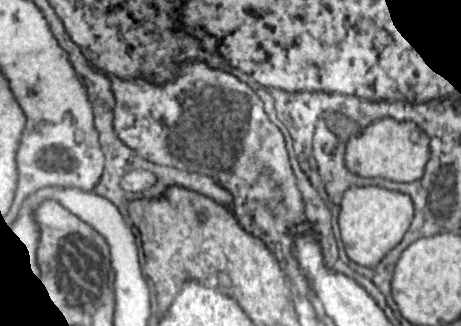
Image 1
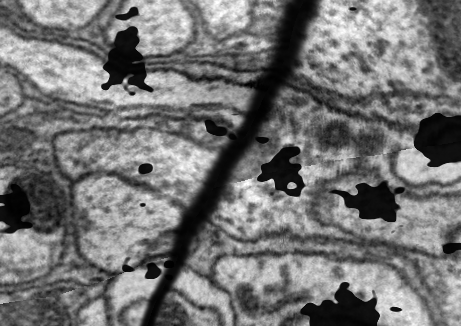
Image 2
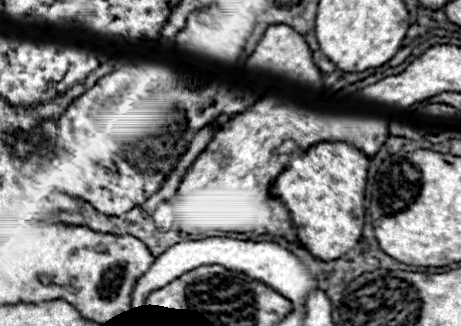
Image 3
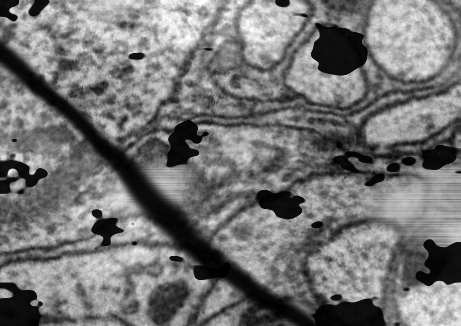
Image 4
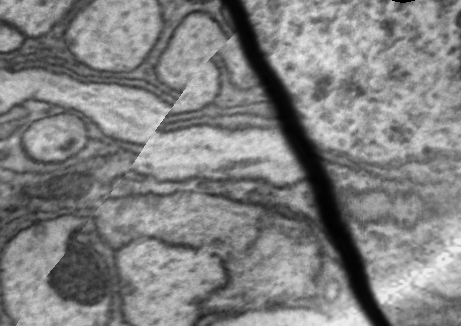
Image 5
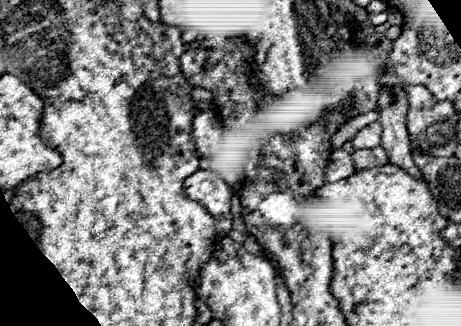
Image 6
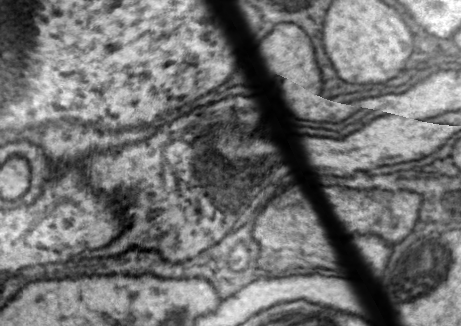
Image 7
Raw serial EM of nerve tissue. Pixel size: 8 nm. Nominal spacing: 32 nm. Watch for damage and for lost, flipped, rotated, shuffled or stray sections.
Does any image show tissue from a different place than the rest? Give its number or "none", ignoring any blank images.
6

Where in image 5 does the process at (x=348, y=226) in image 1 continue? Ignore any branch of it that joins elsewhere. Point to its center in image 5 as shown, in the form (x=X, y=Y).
(x=199, y=57)

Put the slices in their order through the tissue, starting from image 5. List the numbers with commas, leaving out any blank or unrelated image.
5, 2, 7, 3, 1, 4

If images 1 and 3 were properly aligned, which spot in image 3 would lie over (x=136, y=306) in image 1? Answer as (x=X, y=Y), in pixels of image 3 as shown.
(x=281, y=261)

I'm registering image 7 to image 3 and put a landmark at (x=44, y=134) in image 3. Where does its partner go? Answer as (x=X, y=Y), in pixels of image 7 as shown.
(x=133, y=161)

